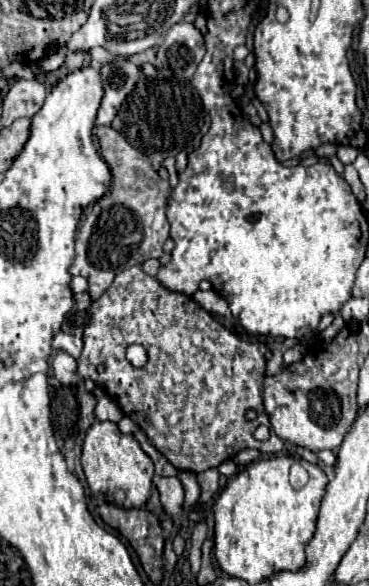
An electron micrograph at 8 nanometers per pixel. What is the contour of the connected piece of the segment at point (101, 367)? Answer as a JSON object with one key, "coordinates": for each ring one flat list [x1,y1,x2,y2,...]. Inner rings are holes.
{"coordinates":[[133,266,121,274,115,276,111,288,97,300,91,304,91,320,89,324,85,326,85,332,83,332,83,354,81,358,77,360,77,372,83,376,83,378,91,378,95,384,103,386,105,392,119,404,119,408,123,410,123,414,127,414,133,422,139,424,139,428,147,434,147,438,153,442,153,446,177,468,177,470,189,470,189,472,203,472,203,470,209,470,209,468,217,468,223,460,231,460,237,452,245,450,245,448,255,448,259,452,265,452,265,454,277,454,285,448,285,442,275,436,275,432,271,430,271,438,265,440,265,442,259,442,253,438,253,430,257,426,267,426,269,428,269,420,263,412,263,404,261,404,261,388,263,388,263,378,265,378,265,346,261,342,251,342,251,340,243,340,239,338,237,334,233,334,231,330,227,330,225,326,221,326,209,312,205,312,191,296,185,296,185,294,179,294,179,292,169,292,165,286,161,286,155,278,147,276,141,266],[129,344,141,344,145,350,147,350,147,356,149,356,149,362,143,366,143,368,133,368,127,360,125,360,125,348],[247,410,257,410,259,418,257,422,249,422,245,418]]}

